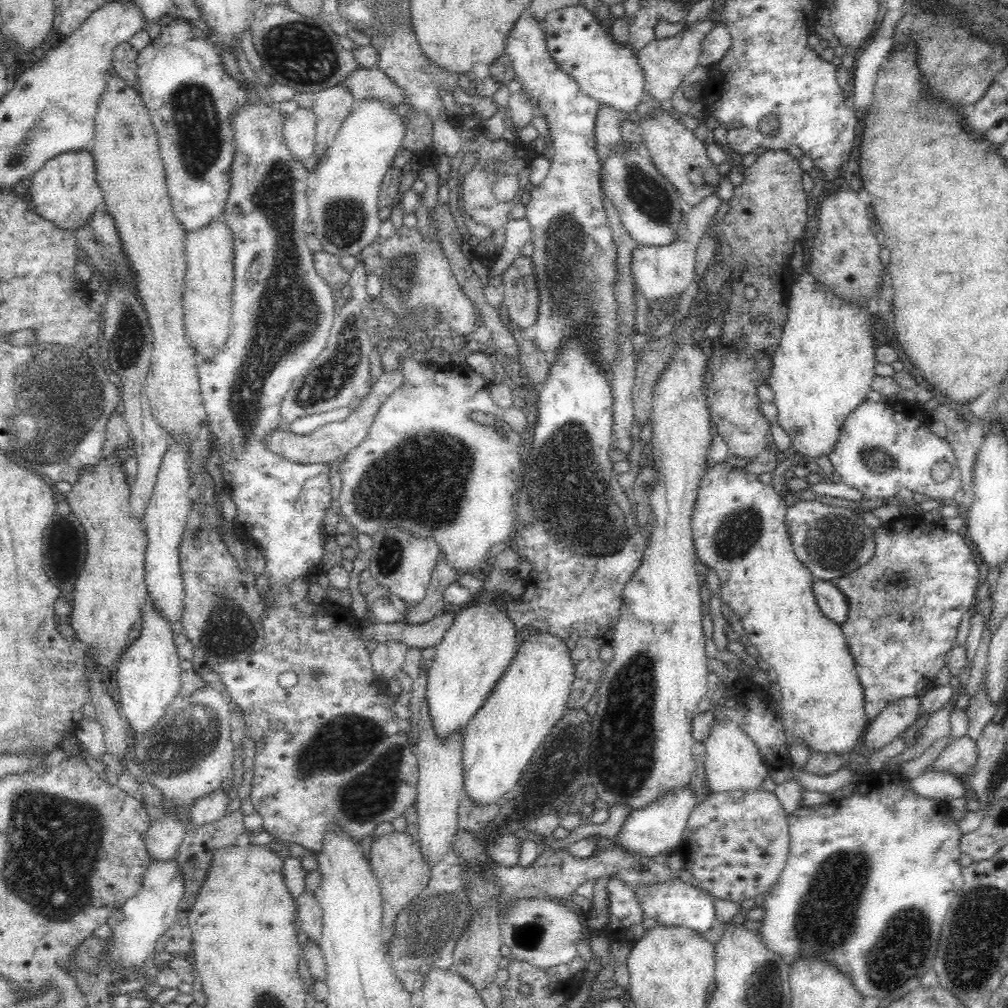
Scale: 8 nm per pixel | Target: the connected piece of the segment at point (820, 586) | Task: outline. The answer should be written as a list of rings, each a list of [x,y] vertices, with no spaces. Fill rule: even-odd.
[[[814,579],[813,594],[819,609],[832,622],[840,624],[848,616],[846,596],[835,586],[825,580]]]

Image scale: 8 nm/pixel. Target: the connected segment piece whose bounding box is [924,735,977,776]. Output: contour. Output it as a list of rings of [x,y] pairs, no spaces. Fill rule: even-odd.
[[[964,735],[954,739],[952,744],[946,746],[926,771],[946,772],[952,775],[971,774],[974,760],[976,760],[976,744],[972,738]]]

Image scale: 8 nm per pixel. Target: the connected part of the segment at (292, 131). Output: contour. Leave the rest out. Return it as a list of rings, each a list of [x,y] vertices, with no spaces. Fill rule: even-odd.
[[[298,108],[287,118],[283,137],[294,159],[304,162],[313,154],[317,119],[313,110]]]

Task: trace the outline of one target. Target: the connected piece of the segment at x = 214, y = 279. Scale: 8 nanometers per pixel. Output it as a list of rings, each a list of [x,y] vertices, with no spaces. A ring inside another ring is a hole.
[[[221,217],[208,226],[187,233],[185,250],[188,262],[183,292],[184,329],[187,340],[203,362],[221,350],[222,344],[228,338],[228,328],[231,327],[234,280],[232,246],[232,231],[226,228]]]

